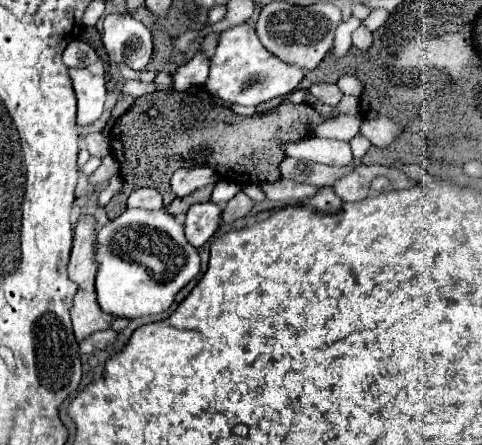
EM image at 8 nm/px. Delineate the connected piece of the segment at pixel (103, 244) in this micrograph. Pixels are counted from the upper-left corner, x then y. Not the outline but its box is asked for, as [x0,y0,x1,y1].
[96,208,200,318]

